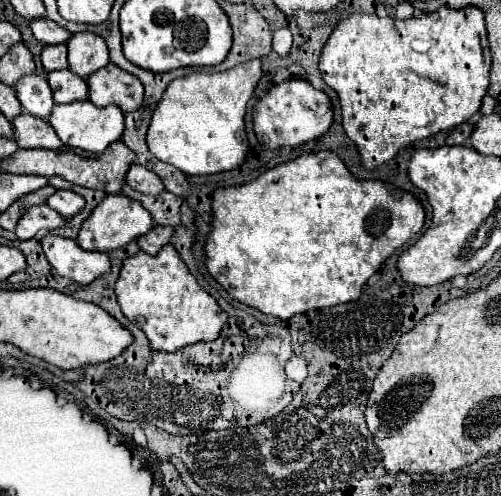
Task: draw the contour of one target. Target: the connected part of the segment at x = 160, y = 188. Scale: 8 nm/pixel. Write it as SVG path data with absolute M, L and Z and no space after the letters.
M132 164L132 168L126 174L126 184L142 194L152 194L152 196L160 196L164 192L164 184L158 176L154 176L154 172L142 168L140 164Z

